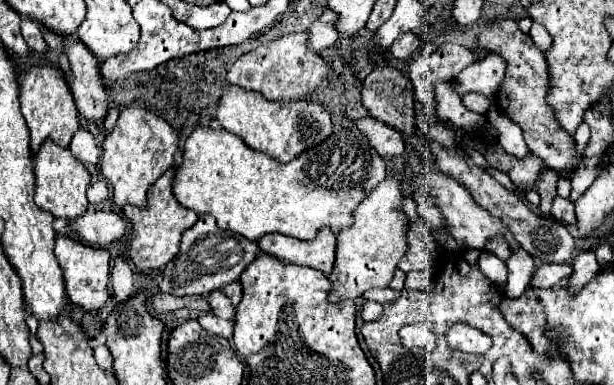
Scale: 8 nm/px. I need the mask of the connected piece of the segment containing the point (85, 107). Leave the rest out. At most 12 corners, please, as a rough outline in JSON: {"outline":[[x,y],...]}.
{"outline":[[41,28],[53,52],[69,58],[77,110],[91,122],[107,114],[95,56],[73,36]]}

